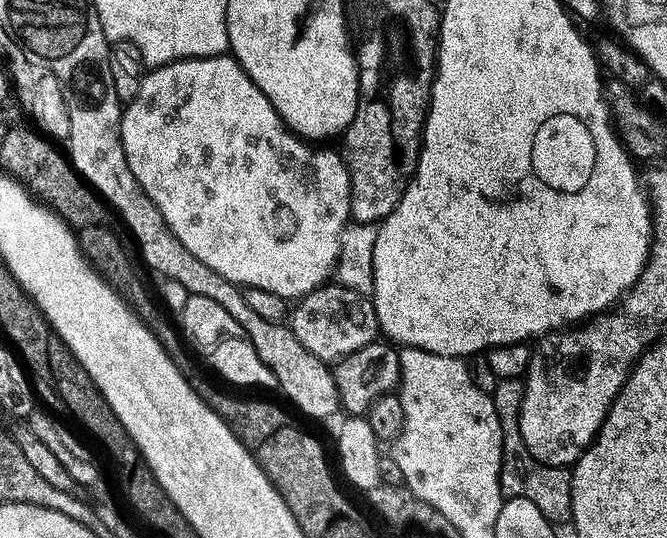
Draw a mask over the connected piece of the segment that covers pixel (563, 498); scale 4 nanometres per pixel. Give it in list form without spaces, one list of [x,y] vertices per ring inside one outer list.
[[[523,379],[519,380],[496,380],[494,386],[496,389],[491,389],[490,395],[494,402],[494,410],[498,410],[498,422],[502,426],[502,466],[500,467],[500,490],[505,497],[513,496],[514,498],[530,498],[530,502],[534,502],[534,506],[538,506],[538,510],[542,510],[542,514],[547,520],[553,522],[559,522],[559,520],[565,520],[565,522],[572,519],[572,474],[567,467],[557,466],[555,464],[542,464],[539,460],[534,458],[534,454],[530,454],[530,450],[526,450],[526,442],[522,438],[520,433],[520,412],[524,409],[524,393],[526,391],[526,384]]]

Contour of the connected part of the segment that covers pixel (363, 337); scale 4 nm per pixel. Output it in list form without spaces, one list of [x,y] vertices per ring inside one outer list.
[[[325,282],[320,287],[307,292],[295,301],[290,319],[294,338],[314,354],[314,358],[325,362],[335,362],[362,350],[362,346],[373,343],[378,336],[376,311],[371,299],[363,292],[346,288],[335,282]]]

